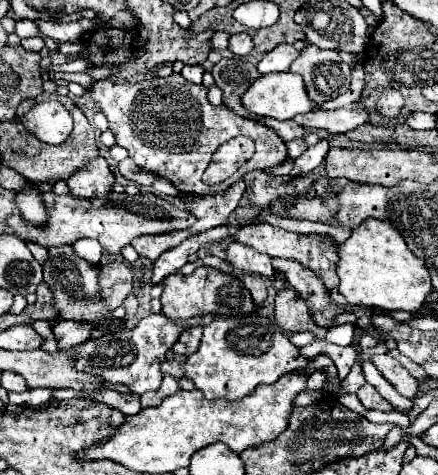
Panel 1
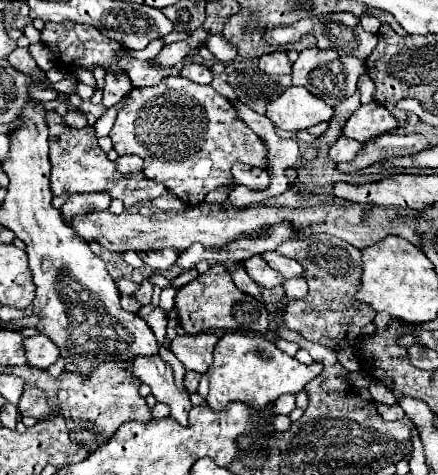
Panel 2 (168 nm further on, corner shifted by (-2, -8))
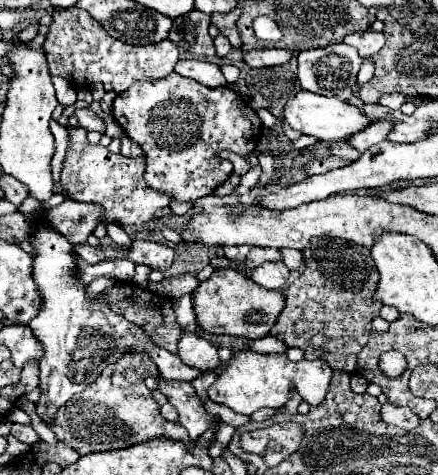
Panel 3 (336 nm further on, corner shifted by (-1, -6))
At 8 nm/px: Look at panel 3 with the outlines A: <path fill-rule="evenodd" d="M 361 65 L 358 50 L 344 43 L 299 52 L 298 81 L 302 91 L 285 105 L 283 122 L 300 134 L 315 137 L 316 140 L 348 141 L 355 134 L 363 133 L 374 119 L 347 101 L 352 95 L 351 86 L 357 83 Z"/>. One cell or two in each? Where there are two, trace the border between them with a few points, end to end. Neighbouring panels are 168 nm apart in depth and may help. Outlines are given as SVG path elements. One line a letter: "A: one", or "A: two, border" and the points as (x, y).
A: two, border (302, 89), (304, 88), (320, 95), (342, 98), (346, 101)

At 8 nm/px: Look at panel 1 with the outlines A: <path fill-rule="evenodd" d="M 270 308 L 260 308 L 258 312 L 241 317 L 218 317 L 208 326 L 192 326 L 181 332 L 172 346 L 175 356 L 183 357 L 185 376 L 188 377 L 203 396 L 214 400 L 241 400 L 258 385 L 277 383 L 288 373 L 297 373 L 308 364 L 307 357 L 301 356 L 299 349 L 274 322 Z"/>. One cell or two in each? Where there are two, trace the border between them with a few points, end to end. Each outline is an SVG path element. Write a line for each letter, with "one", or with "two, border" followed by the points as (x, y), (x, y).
A: two, border (203, 328), (197, 349), (184, 358)

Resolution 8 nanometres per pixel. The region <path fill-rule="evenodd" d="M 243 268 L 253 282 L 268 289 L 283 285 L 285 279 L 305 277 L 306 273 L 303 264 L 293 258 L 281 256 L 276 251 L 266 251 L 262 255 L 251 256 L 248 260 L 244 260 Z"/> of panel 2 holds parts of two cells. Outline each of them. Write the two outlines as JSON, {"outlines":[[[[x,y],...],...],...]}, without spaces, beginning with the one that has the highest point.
{"outlines":[[[[276,251],[263,252],[262,257],[266,260],[272,269],[276,270],[285,279],[295,279],[296,277],[305,277],[306,269],[293,258],[281,256]]],[[[255,254],[248,260],[244,260],[243,268],[248,273],[248,277],[262,288],[274,288],[285,282],[285,278],[272,269],[261,254]]]]}

